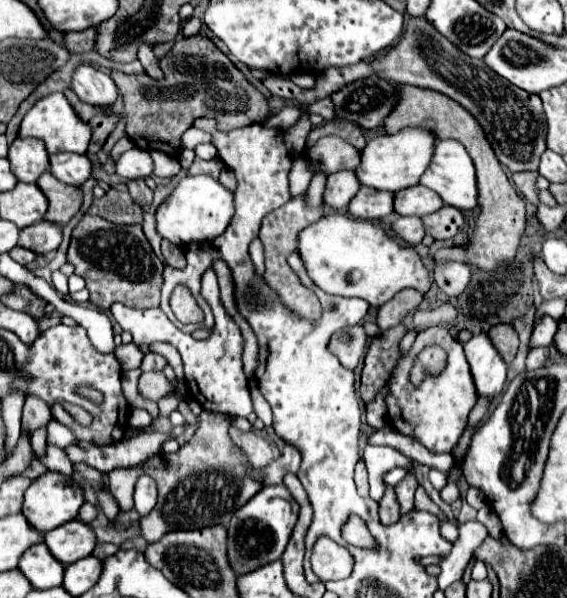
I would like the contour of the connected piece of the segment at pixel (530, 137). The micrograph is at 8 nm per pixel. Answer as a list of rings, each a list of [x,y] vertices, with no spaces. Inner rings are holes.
[[[411,17],[407,21],[405,37],[389,53],[373,59],[371,63],[357,63],[351,67],[331,67],[331,71],[325,71],[323,75],[317,77],[317,85],[313,89],[297,87],[287,75],[269,75],[263,83],[273,95],[289,97],[295,99],[299,105],[309,107],[311,103],[325,99],[331,93],[339,91],[341,87],[349,85],[351,81],[369,75],[379,75],[383,79],[391,79],[403,85],[433,89],[437,93],[447,95],[449,99],[463,105],[479,121],[479,125],[487,133],[487,139],[497,159],[505,167],[509,167],[511,171],[537,171],[539,155],[547,149],[545,145],[547,121],[539,95],[527,93],[511,85],[507,79],[491,71],[481,59],[471,59],[469,55],[463,55],[463,51],[459,51],[453,43],[443,39],[443,35],[439,35],[425,21],[425,17]]]

